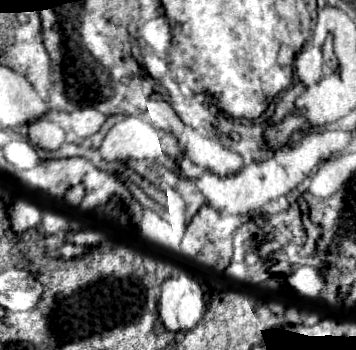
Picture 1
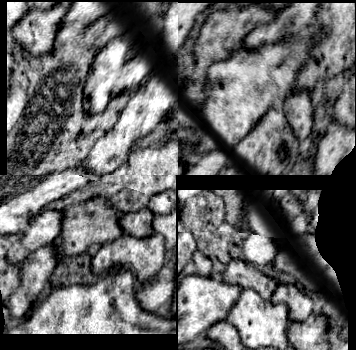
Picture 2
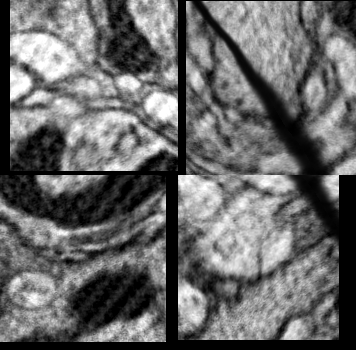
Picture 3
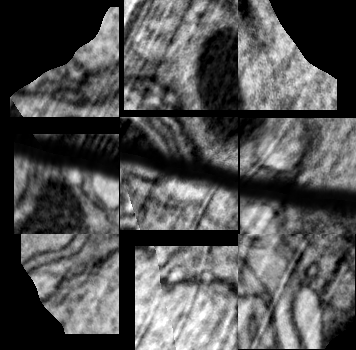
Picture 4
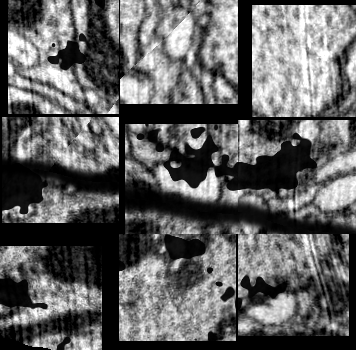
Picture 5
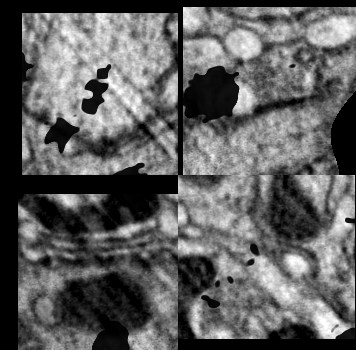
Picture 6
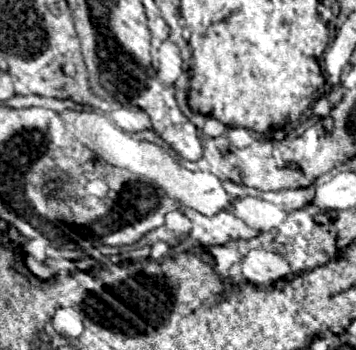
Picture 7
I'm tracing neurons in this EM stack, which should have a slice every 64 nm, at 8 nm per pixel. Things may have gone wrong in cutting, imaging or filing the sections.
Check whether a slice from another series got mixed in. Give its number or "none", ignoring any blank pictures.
2

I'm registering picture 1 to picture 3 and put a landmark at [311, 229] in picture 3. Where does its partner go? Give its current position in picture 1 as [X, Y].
[260, 255]

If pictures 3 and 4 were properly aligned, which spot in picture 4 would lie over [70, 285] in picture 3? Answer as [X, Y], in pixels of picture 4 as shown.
[188, 58]

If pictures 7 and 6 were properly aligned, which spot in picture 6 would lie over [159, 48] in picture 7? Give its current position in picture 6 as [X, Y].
[337, 196]

